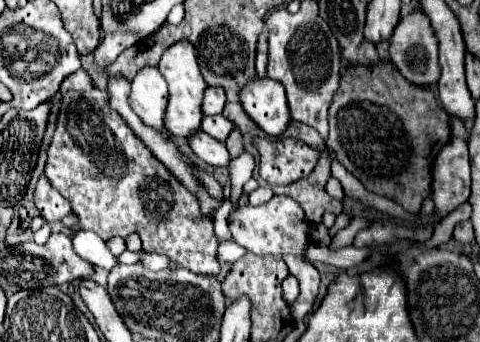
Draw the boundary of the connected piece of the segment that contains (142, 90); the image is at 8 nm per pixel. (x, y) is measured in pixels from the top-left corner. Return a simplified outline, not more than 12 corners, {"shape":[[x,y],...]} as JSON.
{"shape":[[158,68],[132,80],[130,108],[172,140],[164,128],[168,86]]}

